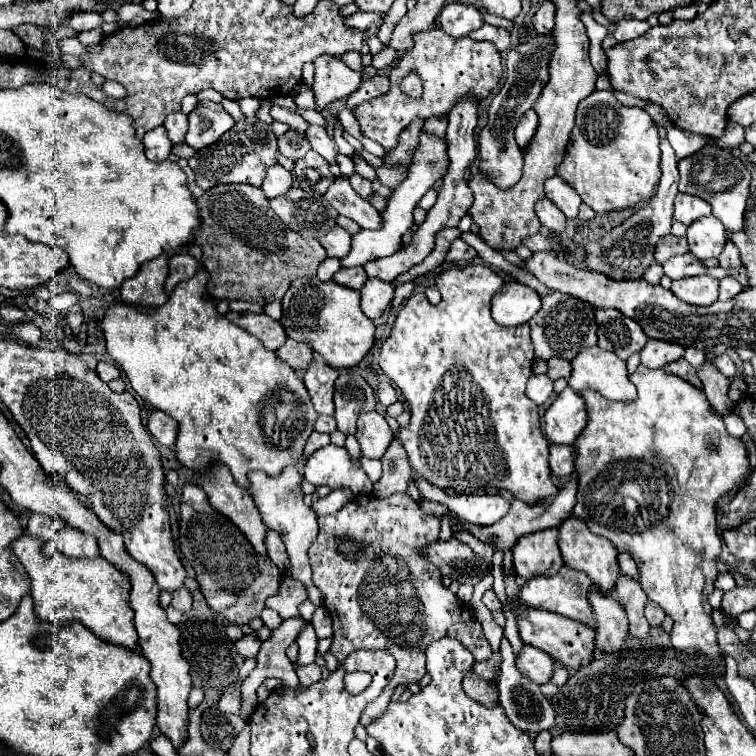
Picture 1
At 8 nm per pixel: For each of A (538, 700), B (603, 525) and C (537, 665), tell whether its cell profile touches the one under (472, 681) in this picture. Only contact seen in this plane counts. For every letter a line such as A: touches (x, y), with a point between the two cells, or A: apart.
A: touches (497, 689)
B: apart
C: apart

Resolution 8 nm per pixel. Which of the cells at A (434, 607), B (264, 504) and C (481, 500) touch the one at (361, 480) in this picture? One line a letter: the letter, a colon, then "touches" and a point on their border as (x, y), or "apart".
A: touches (364, 493)
B: touches (302, 472)
C: apart

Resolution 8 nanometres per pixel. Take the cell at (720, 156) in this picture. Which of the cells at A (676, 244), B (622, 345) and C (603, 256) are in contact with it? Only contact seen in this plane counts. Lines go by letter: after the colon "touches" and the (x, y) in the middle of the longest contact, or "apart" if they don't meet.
A: apart
B: apart
C: touches (679, 176)

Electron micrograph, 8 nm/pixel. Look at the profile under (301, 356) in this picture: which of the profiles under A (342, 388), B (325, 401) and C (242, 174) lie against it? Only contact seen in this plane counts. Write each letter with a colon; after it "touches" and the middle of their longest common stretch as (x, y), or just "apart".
A: apart
B: touches (308, 368)
C: apart

